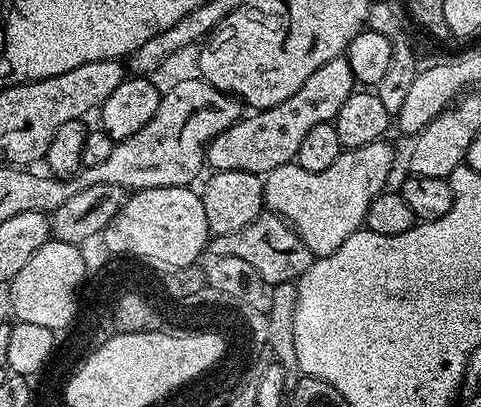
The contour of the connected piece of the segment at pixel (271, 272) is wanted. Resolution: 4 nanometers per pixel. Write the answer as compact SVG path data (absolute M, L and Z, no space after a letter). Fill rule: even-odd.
M270 213L254 219L252 223L233 233L214 236L210 240L209 251L212 256L241 257L241 261L252 264L270 285L295 283L300 275L311 268L313 262L311 250L303 244L299 234L278 215Z

